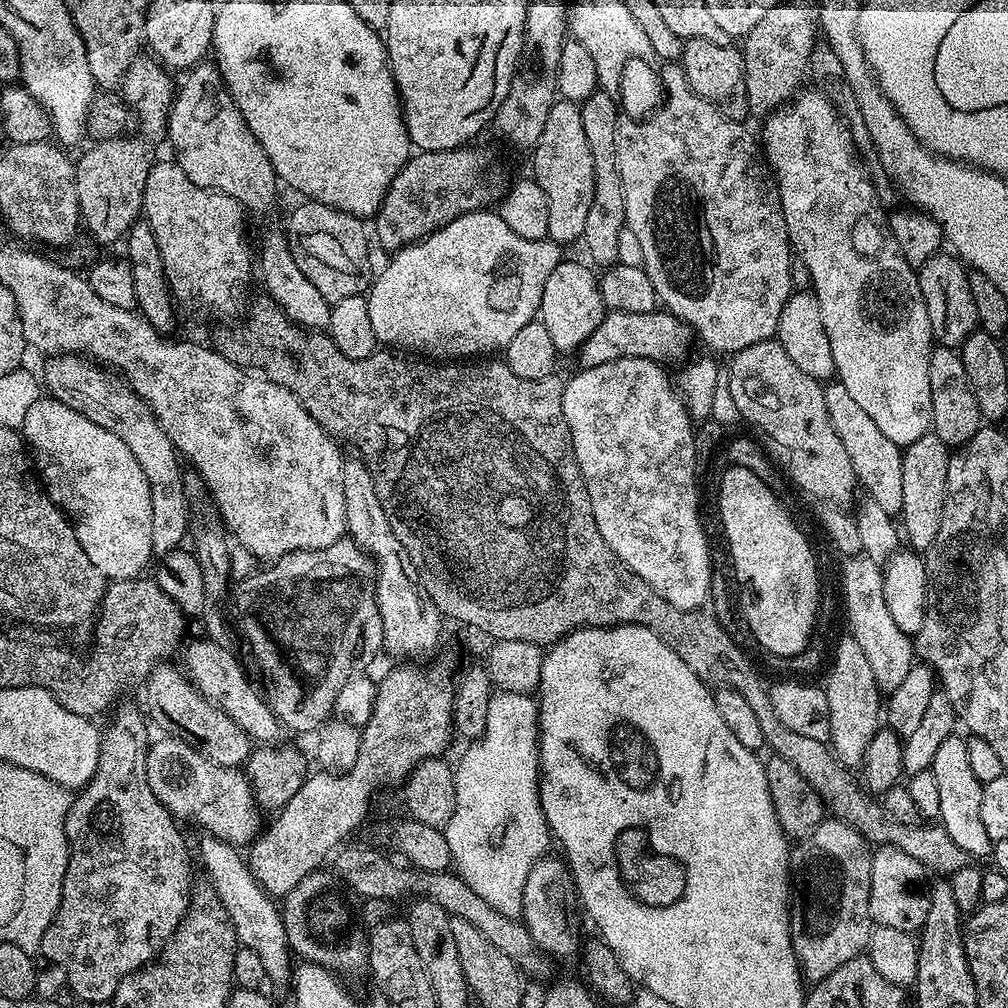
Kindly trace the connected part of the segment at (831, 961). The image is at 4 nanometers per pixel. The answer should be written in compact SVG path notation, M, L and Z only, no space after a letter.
M825 818L799 841L788 854L788 882L790 907L788 930L792 933L792 948L800 961L803 975L809 981L819 982L838 966L861 955L868 943L870 917L868 915L868 882L870 848L858 830L835 818Z

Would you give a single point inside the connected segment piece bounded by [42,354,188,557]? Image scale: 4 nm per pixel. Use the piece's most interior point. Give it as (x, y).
(99, 394)

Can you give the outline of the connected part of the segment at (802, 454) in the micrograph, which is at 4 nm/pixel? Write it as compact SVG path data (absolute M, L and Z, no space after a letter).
M775 338L746 346L729 360L732 361L728 364L728 374L726 370L726 383L739 415L754 427L768 432L778 447L792 452L797 486L821 498L827 497L828 492L840 492L845 498L851 497L856 475L846 448L838 434L834 434L834 426L830 426L821 381L802 374Z

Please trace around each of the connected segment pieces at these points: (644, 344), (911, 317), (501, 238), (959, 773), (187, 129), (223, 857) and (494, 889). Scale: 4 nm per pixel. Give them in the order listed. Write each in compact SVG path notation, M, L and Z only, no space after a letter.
M657 310L646 314L605 311L596 329L580 345L574 359L580 363L581 369L602 366L602 362L617 360L623 356L646 358L657 362L680 359L683 361L689 355L687 352L692 340L694 341L692 327L667 310Z
M801 90L788 101L780 105L775 112L767 113L764 120L764 140L762 136L762 155L776 181L776 187L780 189L780 209L786 222L786 234L792 251L798 257L801 264L804 264L809 271L811 280L810 291L816 297L818 310L822 316L822 330L826 332L826 339L830 342L830 354L834 356L834 366L838 383L846 386L846 391L874 418L878 430L890 438L890 442L907 446L913 441L924 436L932 426L932 403L930 402L930 354L934 347L934 337L930 318L926 310L926 302L922 298L920 289L920 277L917 269L905 262L898 246L894 242L892 232L888 228L888 217L882 207L880 197L876 194L876 185L871 176L868 175L863 163L858 159L858 149L852 143L852 136L848 133L848 126L844 123L836 108L828 101L827 96L819 90Z
M480 209L474 212L467 212L460 215L453 222L447 223L446 226L440 227L436 232L424 237L420 241L406 245L397 249L384 270L371 281L366 293L367 309L370 311L370 324L374 327L375 336L379 343L397 348L406 352L415 352L418 354L436 354L442 343L450 346L454 344L460 354L470 354L476 356L479 354L488 354L490 350L507 349L511 338L514 338L522 327L528 325L532 319L537 317L541 304L542 286L545 285L546 278L550 276L554 269L563 261L564 254L561 245L545 238L543 240L532 240L519 238L518 234L510 230L505 220L502 219L497 211L489 209Z
M951 734L939 746L931 764L931 772L938 788L939 808L938 818L950 838L963 852L969 856L987 857L992 850L993 841L986 834L985 827L980 821L981 790L983 785L974 777L969 759L966 758L966 742Z
M201 62L196 65L195 68L191 69L187 73L188 76L184 80L184 85L179 85L178 91L175 93L172 101L172 110L168 114L168 130L166 133L166 140L172 143L172 148L176 151L174 156L175 163L180 165L180 169L186 174L186 178L190 178L190 182L194 182L198 186L203 188L210 188L214 192L221 192L226 194L230 198L234 198L240 203L241 208L247 210L249 213L252 212L256 216L268 216L276 208L276 184L278 185L278 177L276 172L272 169L272 163L270 158L266 158L266 150L262 150L262 146L258 142L258 138L250 130L250 126L242 118L242 114L238 110L238 106L232 100L231 94L228 92L228 87L224 84L224 79L220 76L220 69L216 67L215 63L212 62Z
M204 834L200 840L200 860L208 871L207 879L220 895L220 901L230 914L236 927L237 941L250 948L262 958L265 977L276 984L287 985L294 971L293 957L290 955L288 935L284 929L284 917L277 901L265 892L256 880L256 875L248 867L245 857L240 856L233 845L211 834Z
M493 691L492 697L489 699L489 706L487 707L486 730L484 736L479 740L471 741L467 745L469 747L463 752L460 761L455 761L456 805L454 806L454 814L450 818L450 822L442 830L446 842L450 846L452 863L458 875L468 883L470 890L474 890L474 892L478 894L478 898L490 902L490 906L494 906L494 910L498 910L507 916L519 917L521 915L521 908L523 906L523 887L527 885L527 876L530 874L531 868L535 866L536 862L545 855L543 852L544 847L548 844L548 840L550 844L548 823L544 817L544 812L540 809L540 785L538 783L539 723L540 713L538 711L538 704L531 695L523 694L521 692Z

